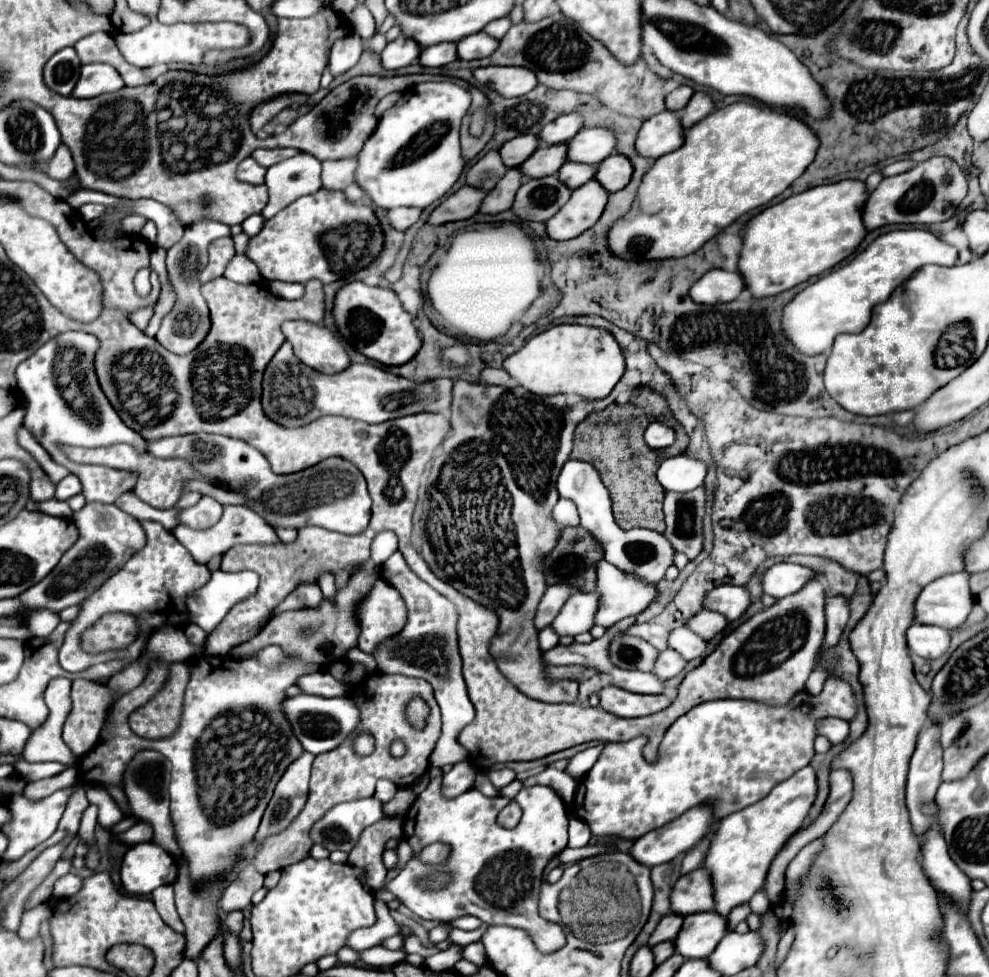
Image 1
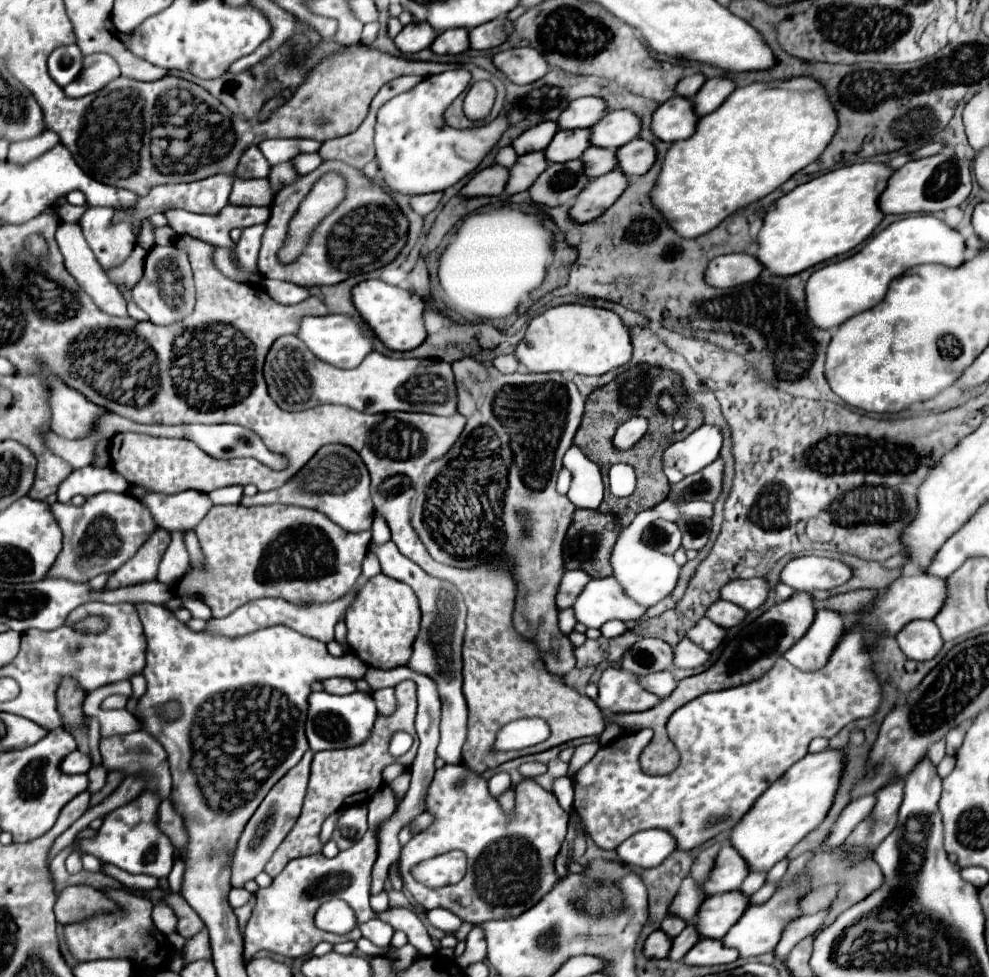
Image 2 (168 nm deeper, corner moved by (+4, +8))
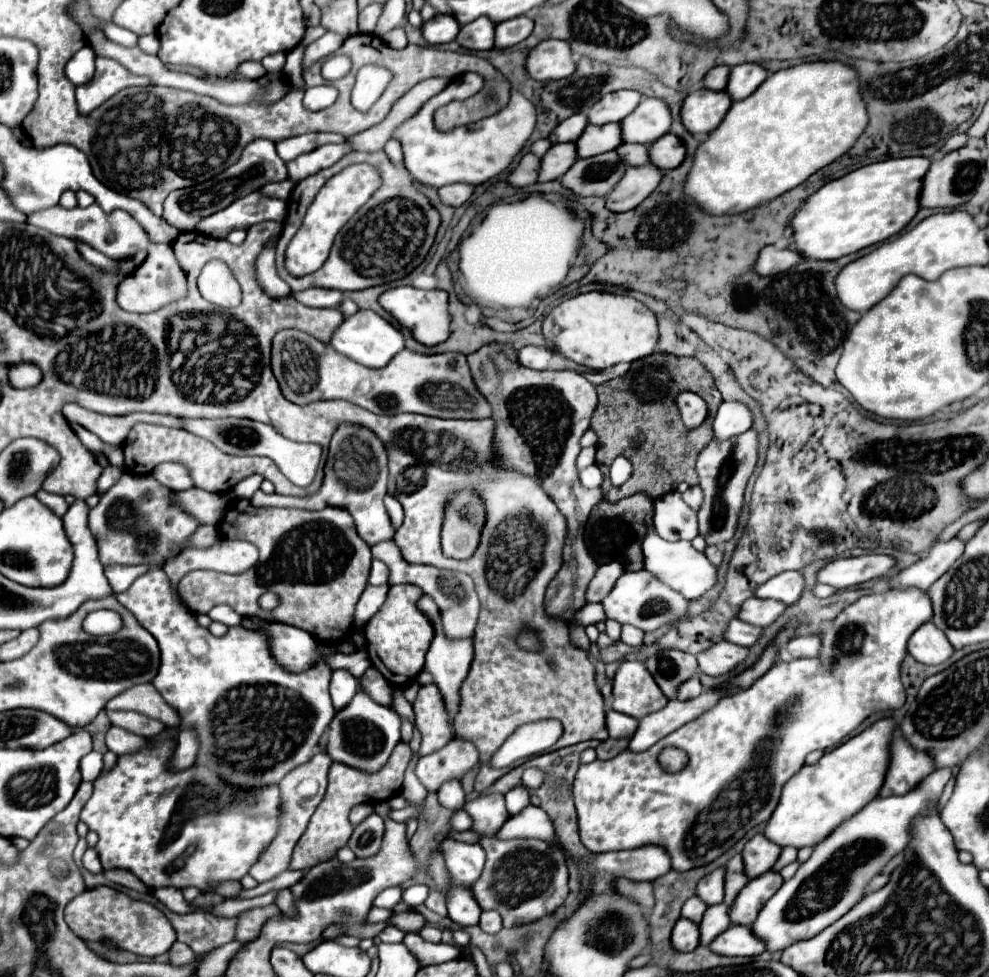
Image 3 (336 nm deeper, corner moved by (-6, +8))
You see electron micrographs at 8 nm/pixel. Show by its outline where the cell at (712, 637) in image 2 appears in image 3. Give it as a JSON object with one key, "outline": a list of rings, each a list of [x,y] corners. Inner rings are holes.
{"outline":[[[732,619],[726,633],[724,633],[724,641],[730,641],[730,643],[736,643],[736,645],[744,645],[744,647],[750,647],[752,643],[756,643],[756,639],[760,637],[762,633],[762,627],[756,627],[756,625],[748,625],[740,619]]]}

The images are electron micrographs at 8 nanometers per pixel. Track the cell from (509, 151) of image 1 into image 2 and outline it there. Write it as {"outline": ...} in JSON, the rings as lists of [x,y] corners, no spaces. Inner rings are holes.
{"outline":[[[544,121],[542,125],[536,125],[534,129],[528,129],[526,133],[522,133],[518,137],[518,141],[512,143],[512,147],[516,149],[518,155],[526,155],[526,153],[532,153],[532,151],[542,151],[552,141],[552,137],[558,129],[560,127],[558,127],[556,121]]]}

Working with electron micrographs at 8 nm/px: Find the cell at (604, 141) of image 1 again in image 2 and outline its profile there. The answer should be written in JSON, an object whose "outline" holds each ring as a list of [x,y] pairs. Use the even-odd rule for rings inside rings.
{"outline":[[[628,109],[606,113],[598,125],[592,127],[592,145],[606,149],[620,149],[628,141],[636,139],[642,129],[640,117]]]}

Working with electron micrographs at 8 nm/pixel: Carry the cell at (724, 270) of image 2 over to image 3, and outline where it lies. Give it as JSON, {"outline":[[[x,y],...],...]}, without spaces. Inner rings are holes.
{"outline":[[[764,247],[752,267],[754,273],[768,277],[768,275],[778,275],[788,271],[794,263],[798,263],[802,257],[790,249],[774,249],[774,247]]]}

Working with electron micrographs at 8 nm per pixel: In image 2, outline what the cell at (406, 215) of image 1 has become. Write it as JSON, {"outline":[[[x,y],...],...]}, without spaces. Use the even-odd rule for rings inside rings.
{"outline":[[[424,193],[424,195],[414,195],[412,201],[410,201],[410,205],[412,205],[412,209],[414,209],[416,213],[428,215],[430,211],[434,211],[434,209],[438,207],[442,195],[444,195],[444,193]]]}

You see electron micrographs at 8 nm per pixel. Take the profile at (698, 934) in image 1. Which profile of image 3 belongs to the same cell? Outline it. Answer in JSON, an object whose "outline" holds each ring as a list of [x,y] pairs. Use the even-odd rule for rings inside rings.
{"outline":[[[768,871],[752,881],[736,895],[736,901],[730,907],[730,923],[732,925],[752,925],[756,921],[762,905],[780,889],[782,877],[780,873]]]}

